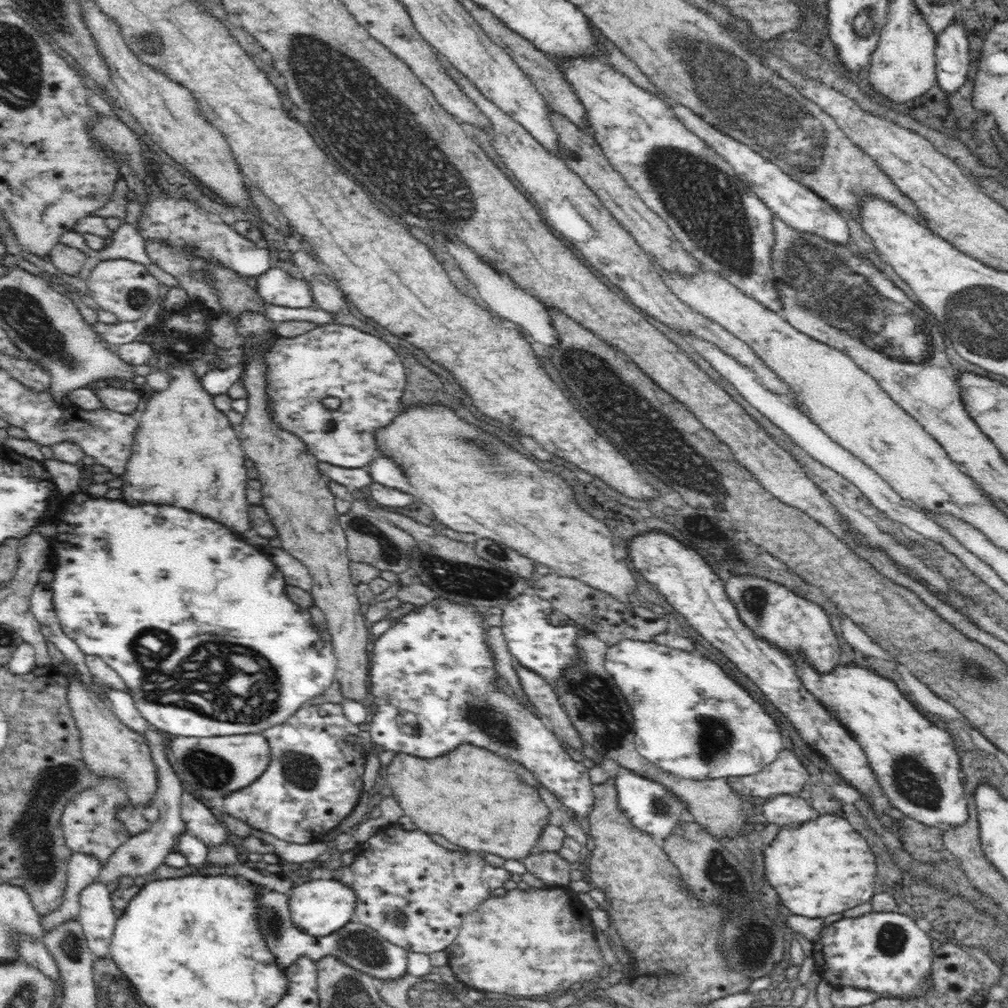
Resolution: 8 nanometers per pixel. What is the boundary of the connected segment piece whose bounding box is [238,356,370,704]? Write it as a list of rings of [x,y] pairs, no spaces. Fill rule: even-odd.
[[[260,356],[252,358],[244,370],[244,384],[248,388],[248,402],[250,408],[246,412],[244,422],[240,424],[240,432],[238,438],[246,440],[242,442],[246,458],[250,458],[256,464],[258,474],[258,482],[262,484],[262,504],[266,508],[266,512],[270,514],[274,528],[278,532],[278,538],[282,542],[282,550],[288,552],[294,560],[298,560],[302,566],[308,568],[314,586],[312,586],[312,604],[318,606],[324,612],[326,624],[328,624],[328,634],[330,634],[330,644],[334,648],[334,656],[338,660],[338,672],[336,672],[336,682],[340,684],[340,692],[344,696],[344,700],[354,700],[354,702],[364,702],[366,696],[370,696],[370,652],[368,652],[368,644],[370,644],[370,632],[366,630],[366,622],[364,622],[364,608],[358,602],[356,596],[356,582],[352,580],[350,574],[350,558],[348,558],[348,544],[344,540],[344,530],[340,526],[340,514],[334,510],[334,496],[328,490],[328,478],[324,474],[318,472],[318,458],[314,454],[308,452],[306,444],[294,436],[288,434],[286,430],[278,428],[270,414],[268,414],[268,400],[266,400],[266,378],[264,378],[264,370],[266,366],[262,366]]]

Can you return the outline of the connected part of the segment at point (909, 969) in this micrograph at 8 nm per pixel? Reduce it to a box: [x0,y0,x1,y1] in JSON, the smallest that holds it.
[818,912,932,1000]

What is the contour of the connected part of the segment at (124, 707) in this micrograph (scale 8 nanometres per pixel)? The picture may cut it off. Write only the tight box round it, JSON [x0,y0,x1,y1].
[104,688,152,734]

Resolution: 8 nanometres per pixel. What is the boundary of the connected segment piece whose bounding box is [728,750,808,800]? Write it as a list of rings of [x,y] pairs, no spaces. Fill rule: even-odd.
[[[782,750],[778,758],[766,768],[764,772],[758,772],[754,776],[734,776],[728,778],[728,784],[738,790],[744,798],[748,796],[760,796],[760,798],[776,798],[776,796],[794,796],[800,794],[808,780],[806,768],[796,760],[796,756],[788,750]]]

